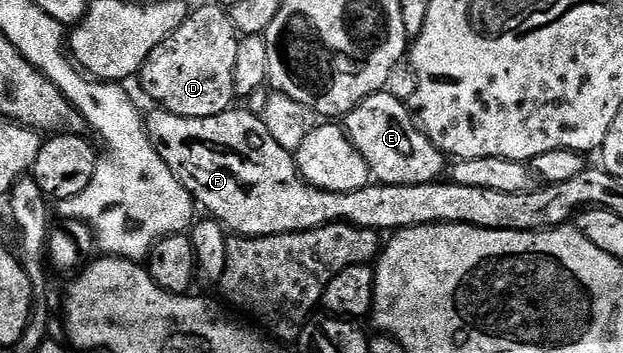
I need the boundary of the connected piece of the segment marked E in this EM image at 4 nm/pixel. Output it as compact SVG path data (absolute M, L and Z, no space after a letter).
M388 89L375 91L373 95L366 96L354 109L350 109L342 119L344 132L350 137L354 149L358 149L358 153L366 159L371 178L377 184L422 185L437 182L446 171L444 152L439 151L430 141L430 137L426 137L424 130L418 126L413 108L390 92Z

